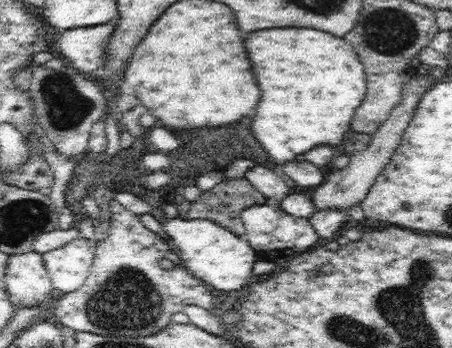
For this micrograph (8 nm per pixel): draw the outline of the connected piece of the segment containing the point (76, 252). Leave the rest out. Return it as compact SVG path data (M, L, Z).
M80 236L43 253L43 262L55 293L66 294L83 286L94 261L98 241Z

